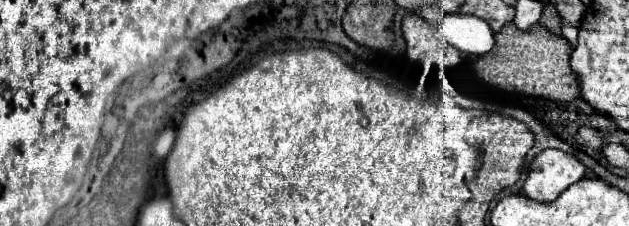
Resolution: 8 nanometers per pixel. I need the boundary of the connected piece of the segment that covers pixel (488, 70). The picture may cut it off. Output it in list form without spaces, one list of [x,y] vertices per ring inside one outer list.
[[[506,23],[504,29],[494,35],[494,39],[494,49],[486,55],[480,55],[474,63],[474,71],[484,83],[490,83],[504,91],[546,97],[556,103],[568,103],[580,95],[576,73],[570,67],[570,55],[574,47],[562,35],[550,33],[540,23],[528,31],[520,31],[514,23]]]

